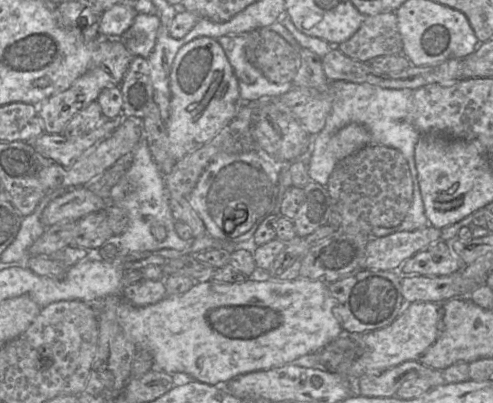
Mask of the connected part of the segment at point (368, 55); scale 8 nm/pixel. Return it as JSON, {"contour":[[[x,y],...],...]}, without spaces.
{"contour":[[[395,12],[367,15],[358,30],[336,46],[347,56],[360,61],[402,52],[402,38]]]}

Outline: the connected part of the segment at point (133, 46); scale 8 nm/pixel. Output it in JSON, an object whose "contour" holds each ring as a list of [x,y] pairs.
{"contour":[[[137,14],[132,26],[122,36],[122,43],[134,56],[147,59],[156,40],[160,19],[157,15]]]}

